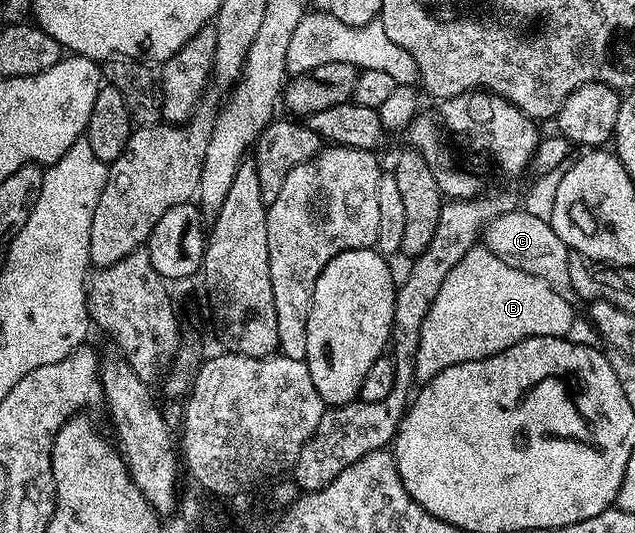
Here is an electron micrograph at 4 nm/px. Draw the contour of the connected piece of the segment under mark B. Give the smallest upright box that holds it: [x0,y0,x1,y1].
[413,245,573,384]

